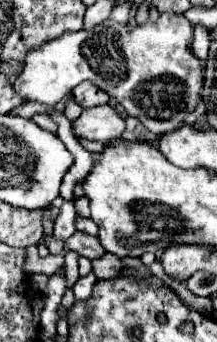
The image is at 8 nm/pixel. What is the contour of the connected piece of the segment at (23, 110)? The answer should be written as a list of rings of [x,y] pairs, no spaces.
[[[30,101],[18,105],[18,115],[20,115],[20,117],[28,117],[28,119],[30,119],[30,117],[36,113],[48,113],[48,109],[42,104]]]

